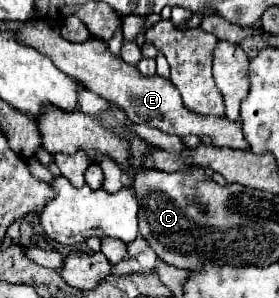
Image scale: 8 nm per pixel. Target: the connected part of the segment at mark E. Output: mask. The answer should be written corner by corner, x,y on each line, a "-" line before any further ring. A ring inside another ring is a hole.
38,20
36,26
24,24
20,30
16,30
16,34
18,34
18,40
22,40
22,44
28,44
38,52
46,54
48,58
52,58
52,62
64,74
82,82
86,90
124,108
134,124
146,124
150,128
162,130
164,134
172,134
180,138
190,134
210,136
214,146
228,146
228,148
240,148
240,150
250,148
250,144
246,144
246,136
242,132
240,120
232,122
226,116
194,116
194,112
184,108
180,100
180,92
174,84
170,84
170,80
160,76
150,76
150,78
142,76
136,66
126,64
122,58
114,58
108,52
108,44
98,38
90,38
82,44
68,42
60,36
60,28
56,24
48,24
46,20

